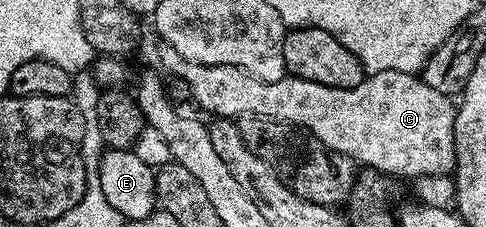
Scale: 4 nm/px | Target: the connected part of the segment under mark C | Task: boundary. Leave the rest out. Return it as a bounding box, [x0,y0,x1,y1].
[160,43,457,177]

